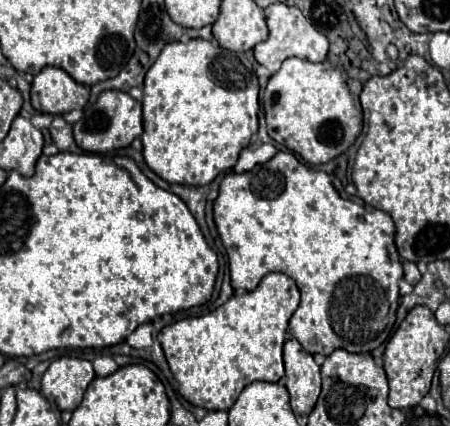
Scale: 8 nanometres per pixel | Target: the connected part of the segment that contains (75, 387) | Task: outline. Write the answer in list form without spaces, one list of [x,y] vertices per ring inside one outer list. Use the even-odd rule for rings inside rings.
[[[65,356],[47,368],[41,380],[41,392],[49,402],[55,402],[59,410],[75,410],[93,378],[95,370],[89,360]]]

